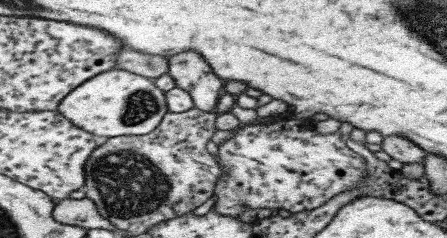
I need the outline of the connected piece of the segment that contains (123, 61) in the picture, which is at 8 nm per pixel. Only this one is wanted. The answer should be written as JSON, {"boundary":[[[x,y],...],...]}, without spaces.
{"boundary":[[[125,49],[116,58],[118,68],[152,80],[169,72],[169,61],[165,56],[144,54]]]}

